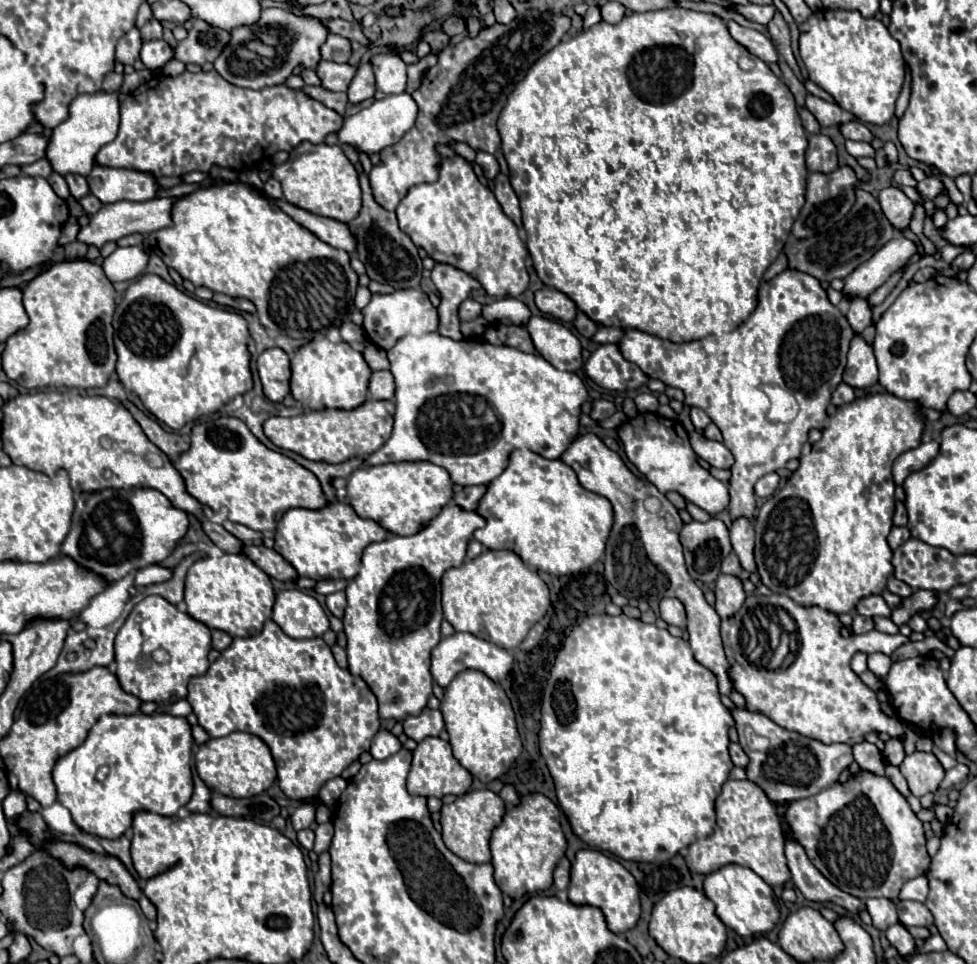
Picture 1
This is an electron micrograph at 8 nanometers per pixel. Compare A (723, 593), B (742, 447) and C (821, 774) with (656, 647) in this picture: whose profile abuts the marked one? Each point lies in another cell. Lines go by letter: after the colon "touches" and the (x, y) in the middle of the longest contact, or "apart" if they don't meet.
A: apart
B: apart
C: touches (732, 717)

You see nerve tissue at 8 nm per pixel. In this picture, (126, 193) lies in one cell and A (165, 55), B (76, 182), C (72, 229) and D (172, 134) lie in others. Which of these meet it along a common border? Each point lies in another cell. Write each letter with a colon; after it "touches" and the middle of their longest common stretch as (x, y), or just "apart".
A: apart
B: touches (88, 184)
C: apart
D: touches (128, 167)

